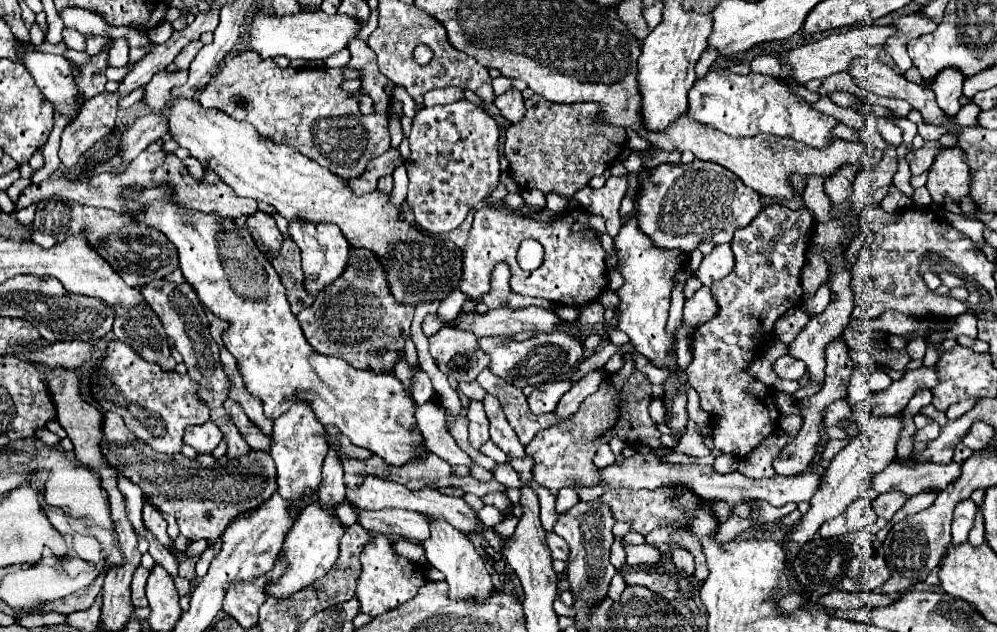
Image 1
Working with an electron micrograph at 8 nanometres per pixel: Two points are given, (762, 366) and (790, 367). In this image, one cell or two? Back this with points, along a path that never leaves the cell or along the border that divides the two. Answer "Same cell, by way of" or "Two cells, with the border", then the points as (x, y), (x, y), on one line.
Two cells, with the border (789, 355), (782, 356), (782, 358), (778, 358), (778, 360), (776, 360), (776, 363), (773, 366), (774, 372), (780, 378), (791, 381), (798, 381)

